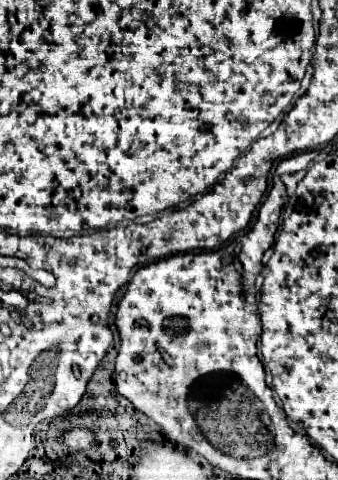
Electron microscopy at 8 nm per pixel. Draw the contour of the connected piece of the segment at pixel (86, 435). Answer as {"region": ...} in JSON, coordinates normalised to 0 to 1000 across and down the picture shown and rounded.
{"region":[[[213,894],[189,906],[189,927],[213,931],[219,940],[249,940],[278,927],[278,906],[254,894]]]}

